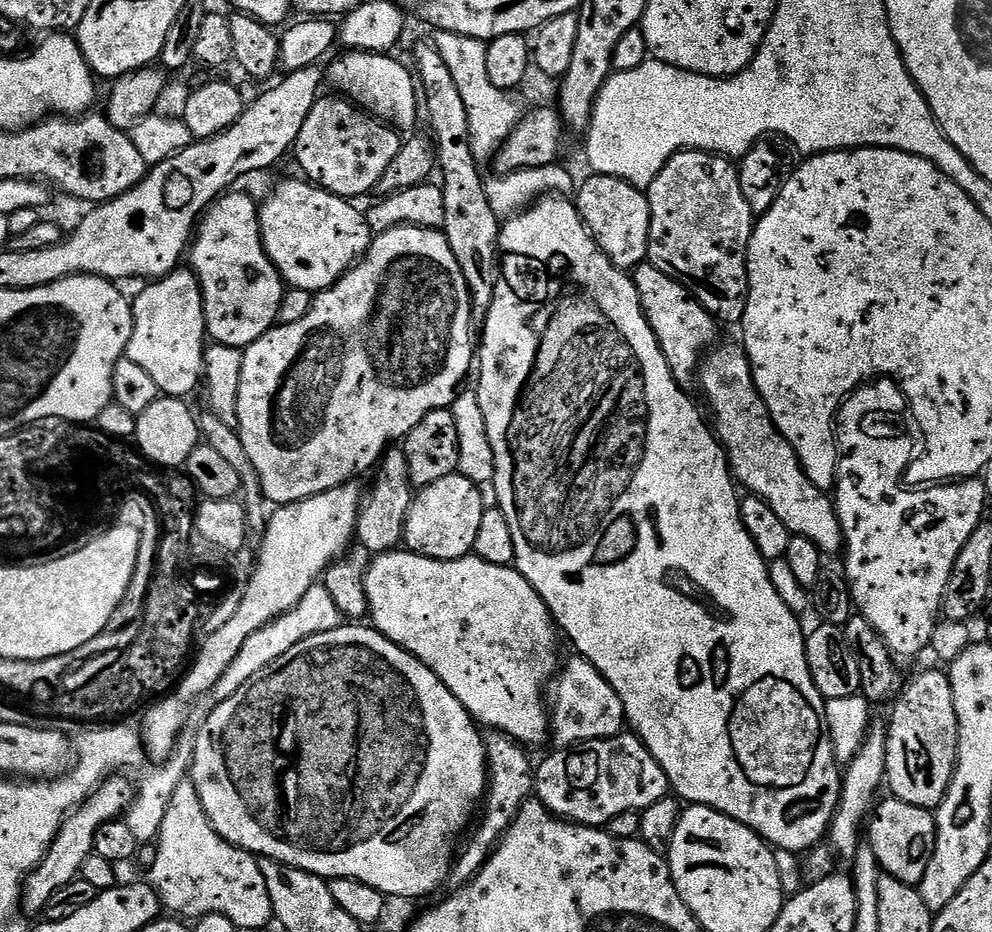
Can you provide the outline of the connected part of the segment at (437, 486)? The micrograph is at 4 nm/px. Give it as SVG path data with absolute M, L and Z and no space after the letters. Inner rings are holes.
M459 474L438 478L438 482L419 489L413 495L412 505L408 507L406 514L403 547L409 552L417 552L420 556L434 558L435 560L457 560L467 556L476 547L478 525L482 522L484 509L482 494L478 494L478 486L474 486L474 482L470 482L470 478Z

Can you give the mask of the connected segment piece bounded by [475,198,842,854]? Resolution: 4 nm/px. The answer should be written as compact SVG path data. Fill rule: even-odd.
M541 198L535 204L524 209L523 212L503 221L500 238L498 241L498 275L496 278L496 289L494 290L494 302L490 306L488 316L484 319L482 331L484 331L484 341L478 344L478 372L480 368L480 388L475 389L478 402L482 406L482 418L486 418L486 434L490 438L490 446L494 450L494 466L496 467L496 499L498 506L506 514L506 522L510 522L510 534L514 534L514 554L516 563L514 565L517 572L521 572L534 586L534 590L546 602L553 620L556 621L556 627L561 633L564 632L572 639L572 644L579 655L585 656L588 661L596 667L610 682L610 686L622 698L624 707L624 719L627 727L650 750L650 754L662 766L666 774L671 791L675 793L681 801L689 805L705 804L707 808L713 808L716 812L726 814L738 822L742 822L748 828L753 828L758 835L762 837L773 849L781 852L791 852L793 854L804 854L809 850L815 849L820 839L829 835L832 826L832 815L836 813L836 807L840 801L840 786L842 783L842 768L836 762L834 746L830 742L828 727L824 721L824 702L825 699L820 695L820 691L814 686L814 678L810 674L810 666L806 658L806 628L800 625L801 617L778 598L778 590L774 590L774 582L770 582L768 573L769 561L758 554L758 546L754 546L754 538L746 534L746 526L742 522L740 513L741 493L736 493L738 489L737 481L732 475L732 470L728 466L728 457L724 455L724 449L720 447L720 441L714 435L713 429L704 425L704 420L700 417L700 412L696 409L696 404L687 396L685 389L670 374L670 366L666 366L666 358L656 341L656 335L648 320L644 316L644 311L638 298L638 290L634 286L631 275L625 269L614 266L610 258L598 246L598 242L592 237L588 228L584 225L584 219L580 217L580 211L577 210L575 203L568 198Z

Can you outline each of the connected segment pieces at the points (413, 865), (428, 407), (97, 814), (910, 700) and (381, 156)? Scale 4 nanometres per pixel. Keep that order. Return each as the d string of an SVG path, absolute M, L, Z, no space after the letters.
M341 626L332 629L329 632L314 634L307 637L304 641L286 650L286 654L282 654L282 658L278 658L274 662L270 662L270 666L266 666L266 670L262 670L254 678L250 678L250 682L246 682L238 689L233 696L226 698L226 702L222 702L215 708L206 722L200 728L198 734L197 749L192 755L192 763L190 765L190 778L194 782L194 786L198 790L198 798L202 802L202 810L206 810L206 818L210 818L210 822L214 826L214 830L222 838L226 838L226 842L230 842L234 846L244 848L251 852L257 858L265 860L277 860L283 864L294 866L298 870L306 870L315 876L323 876L328 880L337 880L338 878L350 878L358 882L366 882L366 886L374 886L374 890L378 890L386 898L392 896L401 896L404 900L416 900L419 896L428 896L431 892L436 892L440 888L443 880L449 879L452 871L453 863L458 855L458 847L456 843L460 840L460 835L464 832L464 827L468 823L473 823L472 815L477 815L478 809L481 807L482 801L485 799L488 791L488 755L484 752L484 736L471 714L462 706L462 702L458 702L458 698L454 698L454 694L450 694L450 690L445 684L430 671L425 664L416 656L410 655L405 648L395 644L393 640L387 640L382 633L377 632L375 627L360 628L364 626Z
M401 224L399 227L386 230L377 235L368 251L352 265L346 275L334 286L324 292L315 293L310 314L299 322L289 324L277 323L258 342L243 349L242 382L238 390L238 422L236 428L242 438L242 446L254 466L260 479L261 493L269 505L279 506L293 504L299 500L310 498L314 494L322 494L326 490L334 490L338 486L349 483L359 472L371 473L379 465L380 457L395 442L404 437L430 414L439 408L451 409L456 397L465 387L464 379L468 371L474 368L474 340L472 344L472 296L468 292L468 283L462 274L462 266L458 266L458 258L454 258L454 250L450 250L450 242L443 231L435 228L416 228L414 225Z
M123 775L109 776L60 827L60 833L54 838L50 850L44 856L40 867L31 872L24 879L22 889L23 911L43 913L46 902L57 890L62 890L70 881L77 879L80 875L80 867L86 862L86 858L93 855L92 847L97 830L106 822L123 817L129 806L132 805L134 795L134 784L123 780Z
M947 671L924 672L903 685L902 691L895 697L892 708L892 725L886 731L886 788L897 800L910 806L935 810L939 808L952 781L952 771L956 769L956 751L958 750L958 714L954 714L954 694L950 690Z
M336 94L332 95L334 96L325 95L317 99L316 105L310 110L305 124L302 125L302 134L298 134L296 139L294 157L296 156L301 170L305 172L301 173L317 188L324 188L336 196L357 198L356 196L364 196L367 192L371 193L382 178L382 174L386 174L386 166L390 166L394 154L398 154L402 136L395 128L368 115L351 100Z

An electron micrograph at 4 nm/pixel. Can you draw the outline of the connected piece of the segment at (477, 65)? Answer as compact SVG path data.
M436 32L434 43L436 49L443 52L446 66L450 66L450 74L454 74L454 82L458 82L462 102L466 102L472 152L477 161L491 161L501 144L504 143L504 139L518 126L522 107L520 108L519 102L512 97L515 95L511 91L494 86L494 82L490 82L490 74L486 71L488 44L485 41L449 32Z

